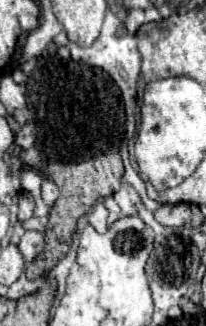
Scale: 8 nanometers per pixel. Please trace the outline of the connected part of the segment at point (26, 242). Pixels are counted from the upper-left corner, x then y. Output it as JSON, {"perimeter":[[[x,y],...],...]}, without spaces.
{"perimeter":[[[30,230],[30,232],[26,232],[26,234],[22,236],[18,248],[20,248],[24,260],[26,260],[26,262],[32,262],[32,260],[38,256],[38,252],[44,248],[44,236],[42,236],[40,232]]]}

